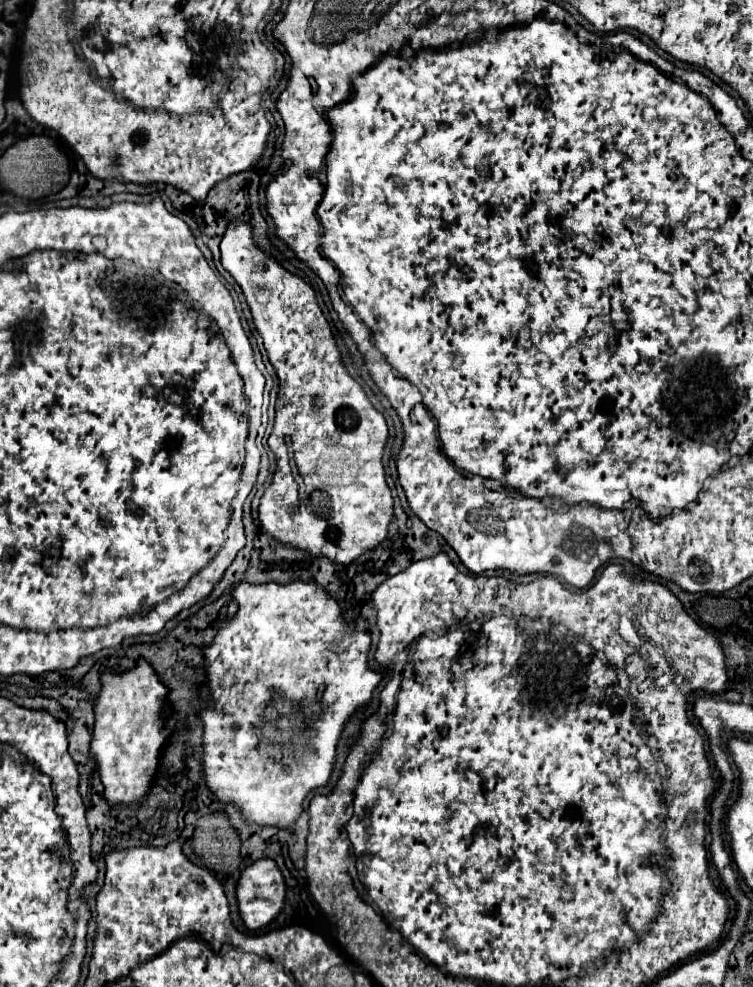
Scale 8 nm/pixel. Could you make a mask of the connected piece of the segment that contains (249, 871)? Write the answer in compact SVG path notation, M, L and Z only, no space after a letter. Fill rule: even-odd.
M259 859L241 873L237 901L249 929L261 929L277 917L285 903L285 881L273 859Z

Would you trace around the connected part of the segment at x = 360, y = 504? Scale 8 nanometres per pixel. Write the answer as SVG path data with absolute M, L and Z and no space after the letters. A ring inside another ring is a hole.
M229 221L221 241L221 263L241 285L269 361L279 377L275 427L267 441L277 457L277 471L271 487L261 499L259 521L267 535L283 545L291 545L313 557L323 555L333 563L349 565L365 551L375 549L377 543L383 543L389 525L393 523L393 497L383 469L383 449L389 439L387 421L371 405L363 387L345 369L341 351L317 303L313 287L299 275L281 267L273 255L257 247L249 221Z

